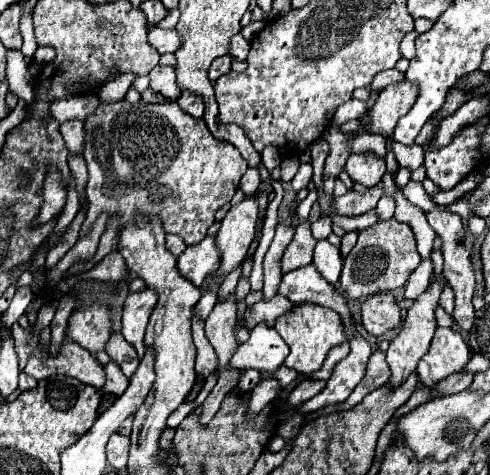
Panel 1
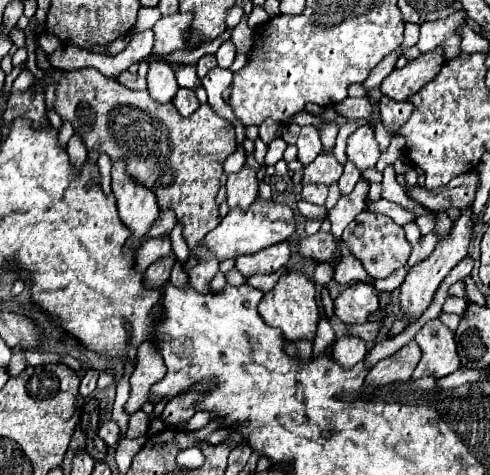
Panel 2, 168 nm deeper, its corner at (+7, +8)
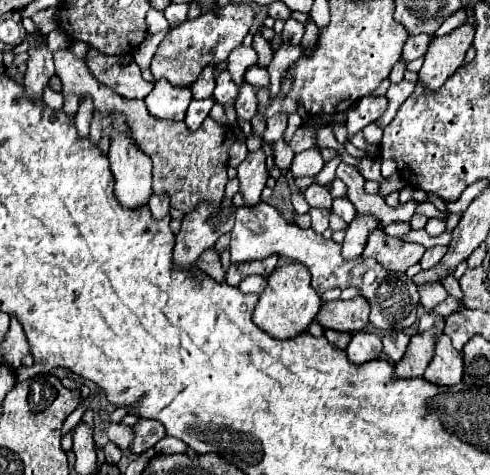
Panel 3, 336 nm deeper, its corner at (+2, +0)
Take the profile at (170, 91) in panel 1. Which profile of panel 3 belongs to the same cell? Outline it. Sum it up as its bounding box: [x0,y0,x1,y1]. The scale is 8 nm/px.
[147,80,191,120]

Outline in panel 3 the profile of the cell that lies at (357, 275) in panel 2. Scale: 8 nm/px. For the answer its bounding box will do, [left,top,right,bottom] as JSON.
[343,216,379,260]

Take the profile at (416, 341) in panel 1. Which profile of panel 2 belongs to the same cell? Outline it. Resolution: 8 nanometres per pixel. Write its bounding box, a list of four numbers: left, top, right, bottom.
[400,206,472,322]

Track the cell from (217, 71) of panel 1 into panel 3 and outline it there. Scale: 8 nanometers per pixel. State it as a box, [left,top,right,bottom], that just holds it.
[191,64,215,98]

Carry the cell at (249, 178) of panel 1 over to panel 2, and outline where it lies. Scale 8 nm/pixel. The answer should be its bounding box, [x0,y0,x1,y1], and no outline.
[224,146,246,174]

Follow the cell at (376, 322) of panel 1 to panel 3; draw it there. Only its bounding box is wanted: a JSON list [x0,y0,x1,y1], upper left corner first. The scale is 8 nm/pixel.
[317,296,369,334]

